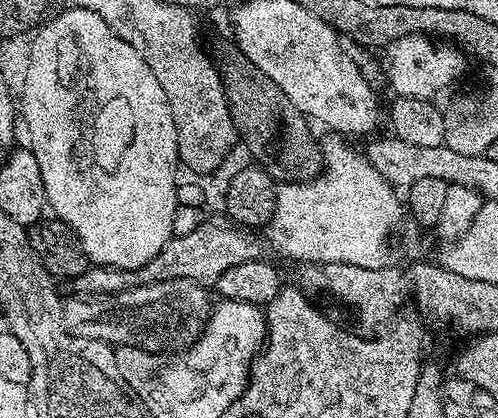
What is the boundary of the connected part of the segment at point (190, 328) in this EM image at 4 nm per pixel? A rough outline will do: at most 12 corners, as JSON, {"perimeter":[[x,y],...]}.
{"perimeter":[[183,278],[72,296],[76,338],[151,354],[200,338],[205,287]]}

